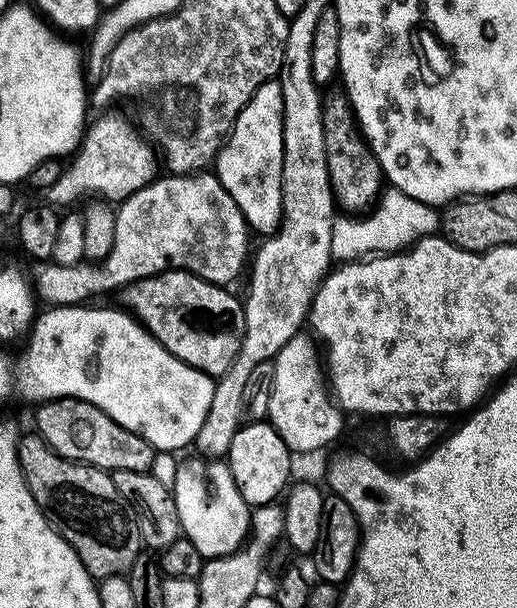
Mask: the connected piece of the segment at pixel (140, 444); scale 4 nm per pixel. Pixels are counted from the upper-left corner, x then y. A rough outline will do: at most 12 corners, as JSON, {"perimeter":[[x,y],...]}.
{"perimeter":[[82,399],[46,401],[35,432],[59,457],[153,468],[157,450]]}

